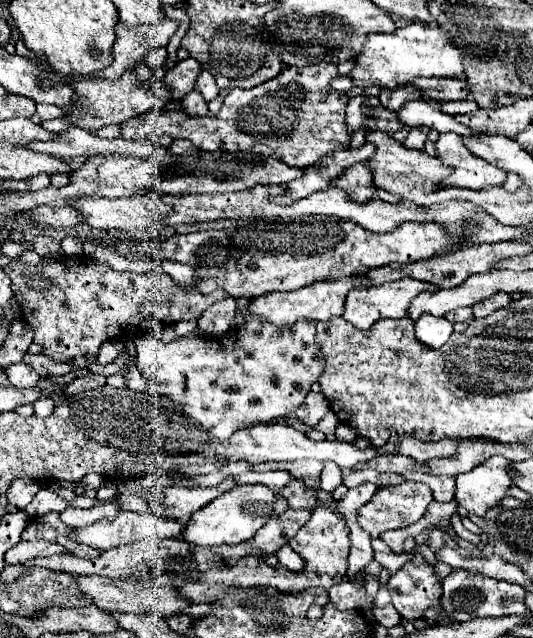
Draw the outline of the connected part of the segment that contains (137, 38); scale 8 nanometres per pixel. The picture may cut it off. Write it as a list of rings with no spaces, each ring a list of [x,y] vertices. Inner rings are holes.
[[[164,18],[162,24],[158,26],[136,26],[132,30],[124,28],[120,22],[114,28],[116,32],[116,40],[110,48],[112,52],[112,64],[104,70],[100,70],[98,74],[94,74],[94,78],[120,78],[126,70],[134,70],[138,62],[142,62],[150,50],[166,46],[168,40],[172,38],[172,34],[176,32],[178,22]]]

